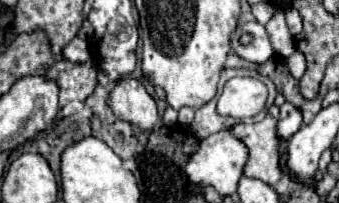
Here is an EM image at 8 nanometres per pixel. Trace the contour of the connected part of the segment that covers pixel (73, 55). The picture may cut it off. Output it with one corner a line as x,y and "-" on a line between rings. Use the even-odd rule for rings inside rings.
73,38
65,48
63,48
63,56
75,64
79,62
85,62
91,58
91,52
89,52
89,44
81,38

